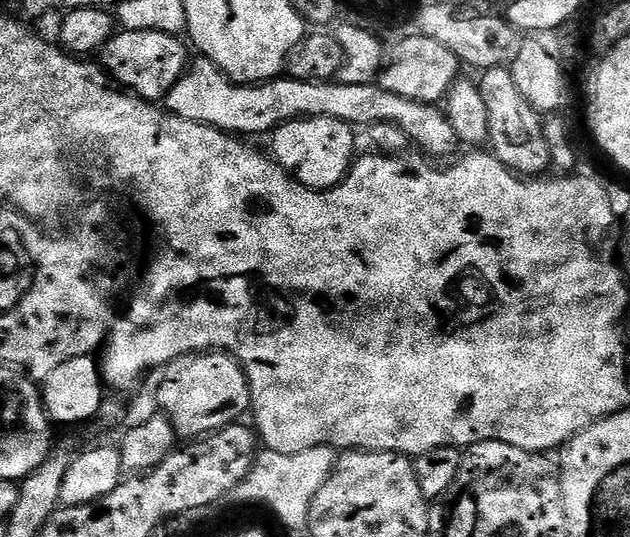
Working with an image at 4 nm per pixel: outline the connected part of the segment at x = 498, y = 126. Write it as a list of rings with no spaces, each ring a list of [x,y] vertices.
[[[511,68],[483,70],[479,74],[478,84],[482,100],[486,102],[486,115],[490,118],[488,141],[491,152],[506,168],[525,179],[535,179],[547,174],[552,161],[544,134],[544,121],[541,114],[530,107],[530,103],[526,103],[526,95],[518,91],[518,83],[514,83]]]

